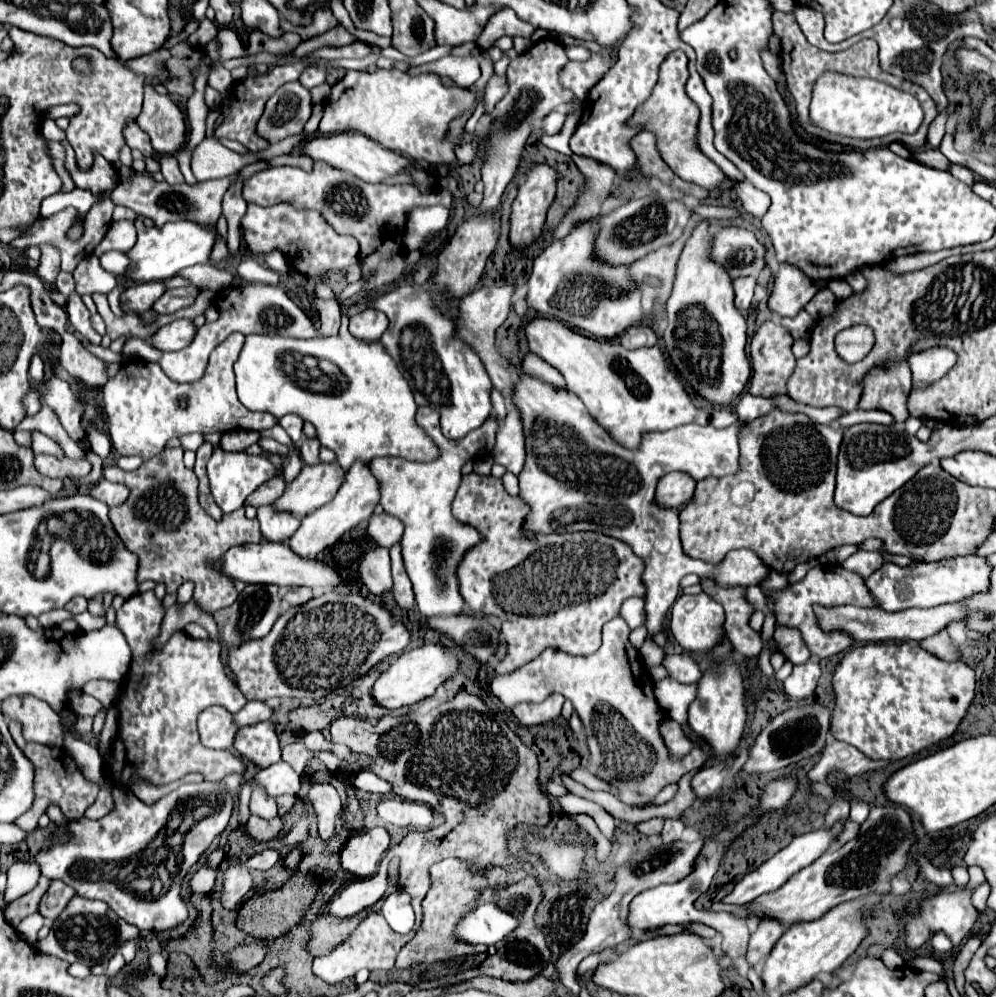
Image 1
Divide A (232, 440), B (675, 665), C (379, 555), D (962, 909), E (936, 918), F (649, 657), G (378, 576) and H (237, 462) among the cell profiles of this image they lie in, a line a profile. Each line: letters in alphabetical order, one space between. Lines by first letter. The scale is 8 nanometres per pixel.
A
B
C G
D E
F
H

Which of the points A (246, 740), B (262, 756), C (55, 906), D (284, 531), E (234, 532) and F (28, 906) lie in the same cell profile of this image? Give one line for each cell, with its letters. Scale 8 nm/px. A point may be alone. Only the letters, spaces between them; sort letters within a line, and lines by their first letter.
A B
C
D
E
F

